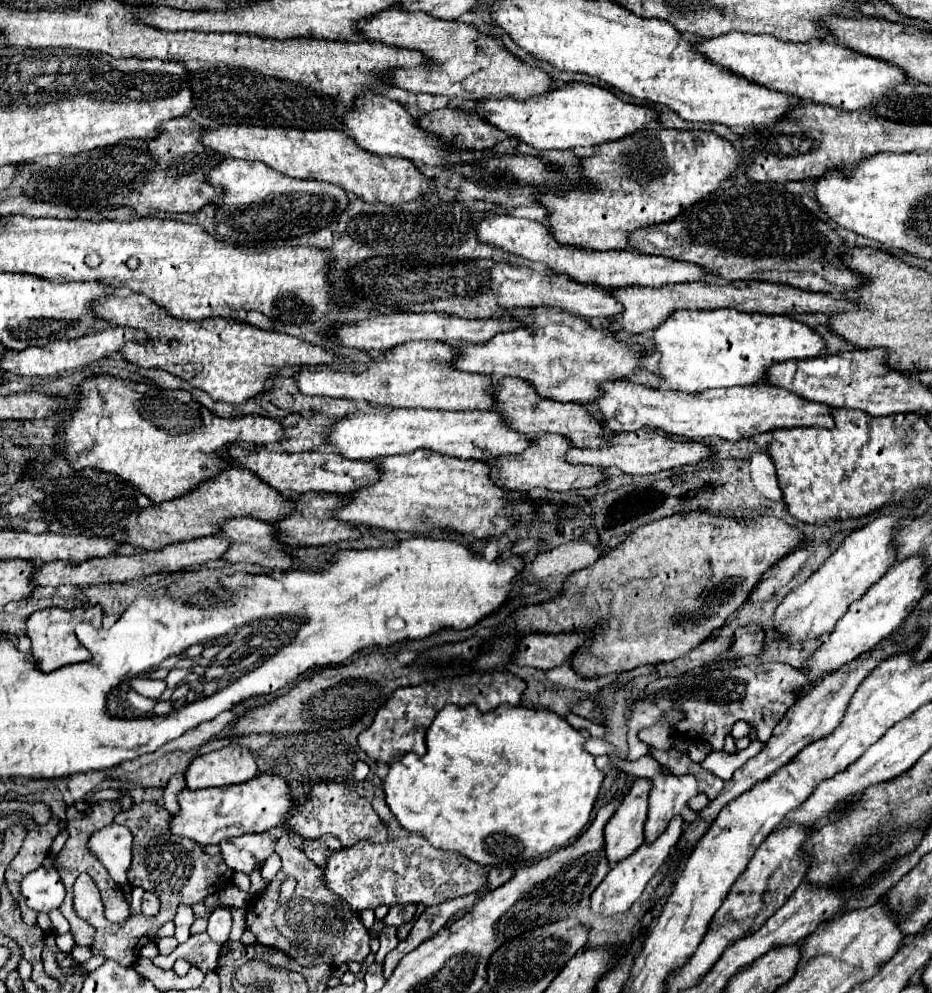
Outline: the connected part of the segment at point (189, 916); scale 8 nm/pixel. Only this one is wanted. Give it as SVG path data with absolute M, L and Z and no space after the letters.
M182 905L182 909L178 909L178 913L176 913L174 923L176 923L176 939L178 939L180 943L184 943L184 941L190 937L190 925L194 923L192 907L184 907L184 905Z

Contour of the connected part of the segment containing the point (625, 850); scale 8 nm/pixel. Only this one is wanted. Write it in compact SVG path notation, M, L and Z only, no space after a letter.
M636 779L624 795L622 805L610 817L604 829L604 853L610 865L632 855L642 841L642 825L646 821L650 783Z

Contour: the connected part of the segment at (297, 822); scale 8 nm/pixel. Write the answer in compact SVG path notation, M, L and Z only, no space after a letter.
M322 782L316 785L310 793L310 799L304 805L296 805L290 811L288 823L294 833L298 833L302 839L316 839L326 833L340 839L344 847L350 847L358 841L372 841L372 843L386 843L388 833L386 825L380 821L372 805L360 797L356 791L344 787L342 783Z

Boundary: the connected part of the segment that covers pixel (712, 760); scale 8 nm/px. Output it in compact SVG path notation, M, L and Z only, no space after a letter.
M752 741L748 749L744 749L744 751L740 751L740 753L734 753L734 755L730 755L730 753L726 753L726 751L718 751L718 753L712 751L712 753L702 761L702 767L708 769L708 771L712 771L716 777L728 781L728 779L734 775L734 771L740 769L750 757L758 755L762 747L764 747L764 743Z

